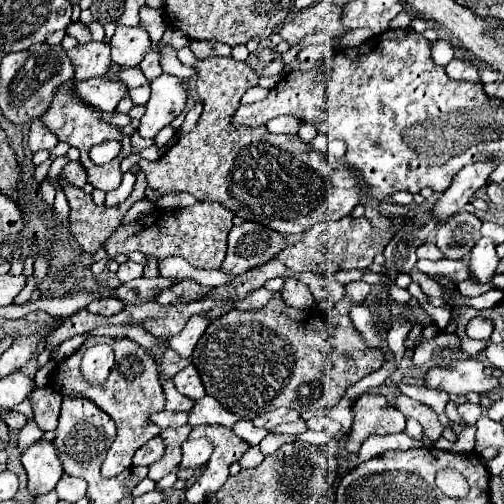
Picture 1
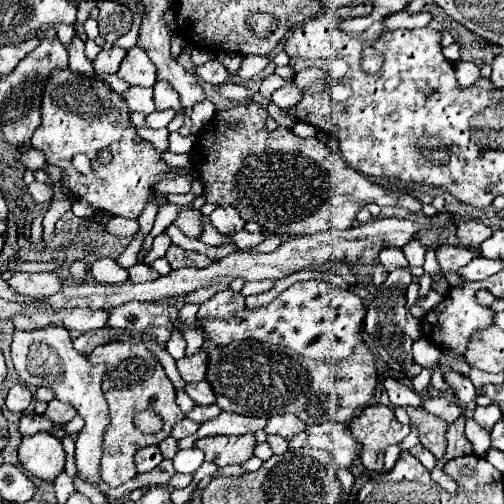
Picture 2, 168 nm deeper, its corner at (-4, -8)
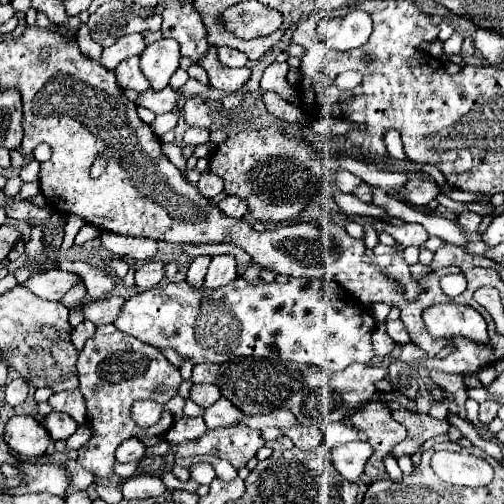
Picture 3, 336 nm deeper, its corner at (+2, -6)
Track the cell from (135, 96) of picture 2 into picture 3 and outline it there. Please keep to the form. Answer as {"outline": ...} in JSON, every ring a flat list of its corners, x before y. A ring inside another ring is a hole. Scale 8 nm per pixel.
{"outline":[[166,86,160,92,154,92,152,88,140,92,136,98,136,104,138,106,142,104,144,108,152,110,154,114,164,114,164,112,170,112,178,104,178,100,180,100,180,92,174,92,170,86]]}

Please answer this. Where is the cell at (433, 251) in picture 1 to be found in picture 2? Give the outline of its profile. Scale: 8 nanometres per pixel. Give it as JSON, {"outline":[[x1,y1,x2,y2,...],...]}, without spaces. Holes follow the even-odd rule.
{"outline":[[444,244,440,250,438,250,438,264,444,272,452,270,452,272,458,272,462,266,466,266,470,260,474,258,480,258,480,250,474,250,474,248,462,248,462,246,450,246,450,244]]}

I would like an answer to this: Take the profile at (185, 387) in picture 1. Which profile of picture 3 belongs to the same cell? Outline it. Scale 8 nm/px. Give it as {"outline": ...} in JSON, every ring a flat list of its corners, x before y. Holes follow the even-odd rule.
{"outline":[[192,384,188,398,192,402,196,402,198,406,208,408,210,404,214,404,220,398,220,390,214,384]]}

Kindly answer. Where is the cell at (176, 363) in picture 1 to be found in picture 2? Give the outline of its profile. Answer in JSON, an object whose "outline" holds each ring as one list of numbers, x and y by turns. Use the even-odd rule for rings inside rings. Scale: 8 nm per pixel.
{"outline":[[198,352,190,358,178,360,178,372,182,374,184,382,206,380,206,370,208,370,208,352]]}

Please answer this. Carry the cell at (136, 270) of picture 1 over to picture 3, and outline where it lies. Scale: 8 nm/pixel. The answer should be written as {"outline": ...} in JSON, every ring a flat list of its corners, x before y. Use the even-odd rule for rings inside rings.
{"outline":[[150,260,146,264,142,264,138,270,136,270,136,286,148,290,148,288,154,288,162,282,164,278,164,272,162,272,162,262,156,262,156,260]]}

